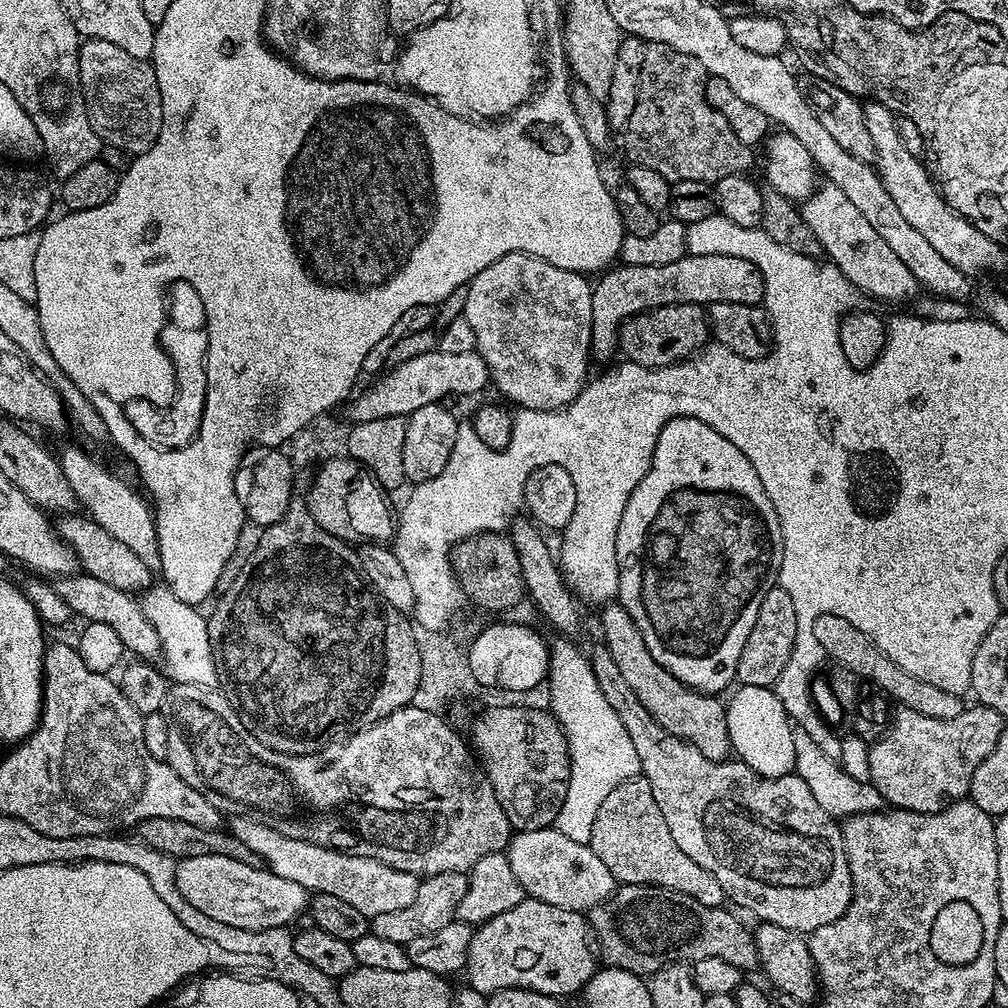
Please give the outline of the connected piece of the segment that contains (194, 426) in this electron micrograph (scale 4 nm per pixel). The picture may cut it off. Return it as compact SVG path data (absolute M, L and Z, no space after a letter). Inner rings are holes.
M165 323L160 335L160 346L172 360L176 371L176 395L172 404L156 415L156 436L160 436L159 447L164 450L186 446L200 428L200 419L204 410L204 395L206 394L206 370L204 359L208 350L208 336L200 336L200 332L184 332L184 328L172 328Z

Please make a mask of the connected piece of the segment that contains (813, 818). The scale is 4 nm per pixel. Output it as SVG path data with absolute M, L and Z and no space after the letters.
M596 642L593 648L587 649L587 654L598 686L602 686L602 694L606 694L606 702L614 706L614 714L618 714L622 726L626 726L626 734L630 734L630 742L634 742L634 750L638 750L643 779L650 782L654 802L658 802L658 810L662 810L662 818L666 818L670 838L674 838L678 850L690 854L702 870L714 874L725 897L733 900L737 909L753 912L757 921L811 934L818 926L842 918L852 901L852 875L846 858L844 833L834 817L818 806L814 794L810 794L810 786L795 774L762 777L739 758L706 758L706 754L662 730L662 726L650 718L650 712L638 702L638 694L634 694L626 678L622 678L618 662L614 662L604 643Z

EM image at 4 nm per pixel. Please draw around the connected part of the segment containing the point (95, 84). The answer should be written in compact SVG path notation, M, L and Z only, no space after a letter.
M85 39L80 45L78 70L80 89L84 95L84 104L88 108L88 120L100 135L101 141L118 146L129 154L146 151L162 130L162 94L158 90L156 69L151 63L134 58L134 54L126 54L126 50L122 50L122 46L114 46L114 42Z

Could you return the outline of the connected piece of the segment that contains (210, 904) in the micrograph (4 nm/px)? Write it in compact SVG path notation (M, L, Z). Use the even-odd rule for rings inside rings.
M206 854L179 861L175 882L190 906L197 907L202 914L219 923L250 932L295 925L299 916L306 912L310 899L308 889L298 886L298 882L278 878L278 874L264 866L222 858L222 854Z

